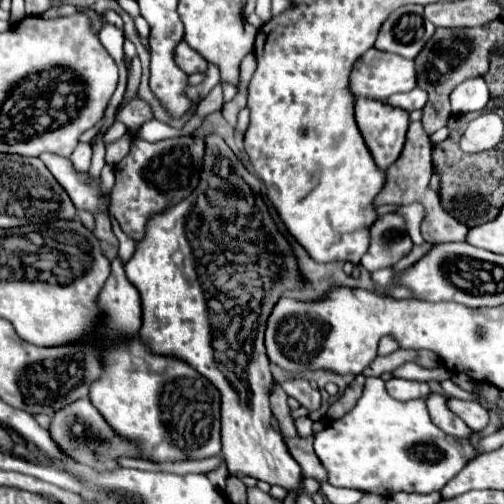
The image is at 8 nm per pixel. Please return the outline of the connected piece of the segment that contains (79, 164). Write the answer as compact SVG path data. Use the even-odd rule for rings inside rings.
M79 143L75 151L71 153L71 161L77 171L87 171L91 165L91 145L89 143Z

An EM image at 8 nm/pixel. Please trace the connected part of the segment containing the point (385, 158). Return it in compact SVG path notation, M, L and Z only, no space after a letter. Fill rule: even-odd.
M357 97L355 99L355 121L357 121L357 127L363 135L363 139L365 139L367 149L373 153L371 157L375 159L375 165L385 171L401 155L401 149L403 149L403 143L405 143L405 133L407 133L407 127L409 127L409 113L403 111L403 109L391 107L383 101Z

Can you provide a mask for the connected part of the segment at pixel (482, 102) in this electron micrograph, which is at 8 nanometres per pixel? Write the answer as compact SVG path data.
M481 77L467 79L461 85L457 85L451 93L451 109L453 113L471 113L485 109L489 101L487 85Z

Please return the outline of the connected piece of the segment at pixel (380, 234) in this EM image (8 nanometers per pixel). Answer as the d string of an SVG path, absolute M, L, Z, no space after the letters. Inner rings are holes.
M381 215L371 225L371 245L363 255L363 267L367 271L377 271L389 265L395 265L401 257L405 257L413 247L405 231L405 221L395 215Z

